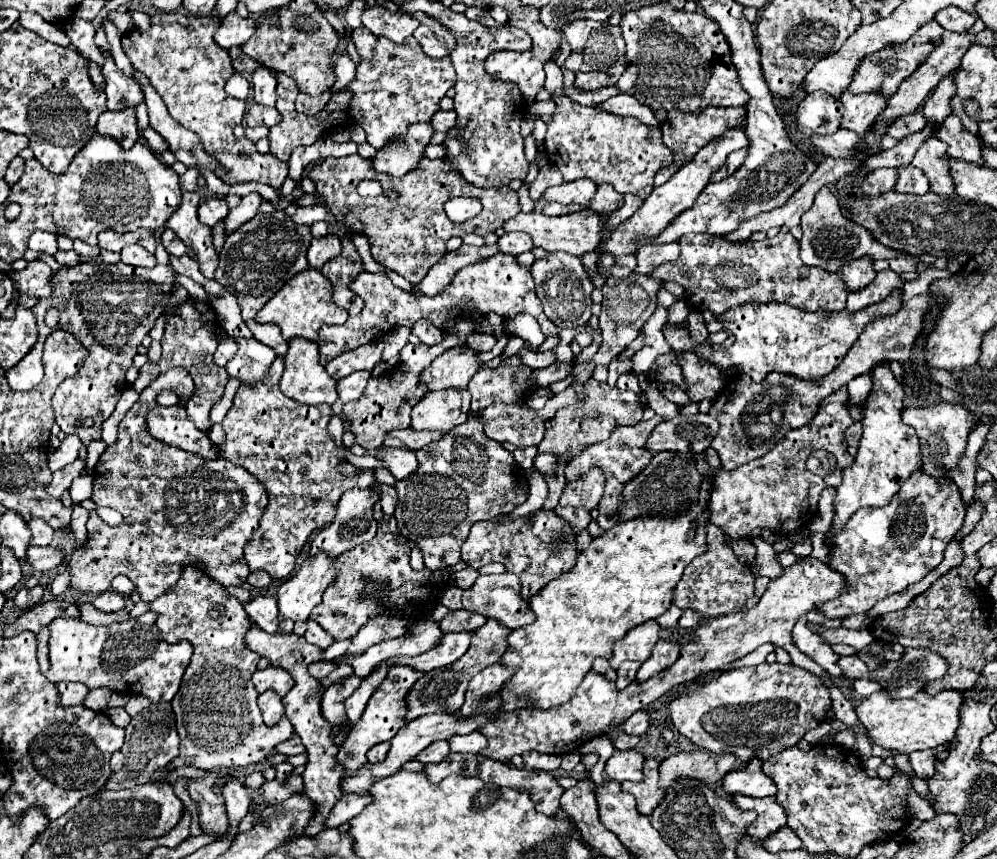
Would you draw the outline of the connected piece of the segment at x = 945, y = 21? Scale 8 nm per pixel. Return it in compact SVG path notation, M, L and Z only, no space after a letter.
M949 6L949 8L943 8L941 12L937 12L935 20L949 32L967 32L975 24L977 14L965 12L957 6Z

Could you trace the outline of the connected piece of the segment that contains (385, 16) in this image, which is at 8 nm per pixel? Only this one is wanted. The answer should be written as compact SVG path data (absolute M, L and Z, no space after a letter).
M367 6L361 20L367 30L393 40L395 44L401 44L417 28L417 20L411 14L395 14L381 6Z

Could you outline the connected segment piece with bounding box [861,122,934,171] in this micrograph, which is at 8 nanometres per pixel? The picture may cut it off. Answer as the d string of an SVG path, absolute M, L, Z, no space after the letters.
M929 122L921 132L916 132L901 140L897 146L870 156L861 166L861 170L875 170L878 168L900 167L909 165L922 144L929 138L928 129L934 123Z

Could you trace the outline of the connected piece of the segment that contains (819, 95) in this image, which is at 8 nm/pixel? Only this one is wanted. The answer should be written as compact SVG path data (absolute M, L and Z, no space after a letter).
M811 92L799 102L795 112L797 128L811 136L811 134L833 134L839 128L843 116L843 104L839 98L829 96L827 92Z

